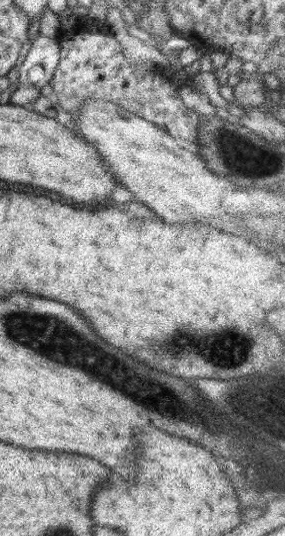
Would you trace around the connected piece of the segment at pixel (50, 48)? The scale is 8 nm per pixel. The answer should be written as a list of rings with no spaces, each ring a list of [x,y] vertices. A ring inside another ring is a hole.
[[[39,35],[32,40],[31,48],[19,70],[21,85],[42,88],[49,84],[60,60],[60,45],[57,40]]]

